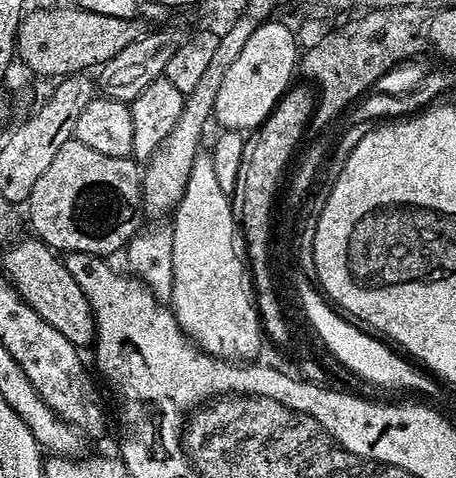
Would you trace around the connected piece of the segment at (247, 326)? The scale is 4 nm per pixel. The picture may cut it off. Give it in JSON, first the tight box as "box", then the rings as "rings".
{"box":[169,152,264,360],"rings":[[[202,152],[199,153],[198,157],[194,159],[194,163],[192,164],[192,172],[188,176],[188,184],[184,188],[184,192],[182,193],[182,199],[178,201],[177,206],[174,207],[172,211],[172,219],[174,218],[174,227],[172,227],[172,272],[174,273],[174,283],[172,284],[172,296],[170,297],[169,305],[172,307],[174,311],[174,315],[176,316],[176,320],[180,324],[180,328],[185,332],[187,338],[190,339],[191,342],[202,347],[203,350],[208,354],[214,355],[215,358],[220,358],[223,360],[254,360],[258,357],[258,350],[261,347],[262,342],[264,341],[264,331],[262,329],[261,322],[258,321],[258,308],[255,305],[255,291],[252,289],[252,278],[248,273],[247,263],[244,261],[243,255],[240,253],[238,255],[238,250],[234,247],[234,234],[236,238],[236,225],[234,221],[234,210],[231,206],[231,195],[225,194],[225,192],[220,189],[220,184],[216,181],[216,172],[212,169],[212,160],[210,159],[209,153]]]}

